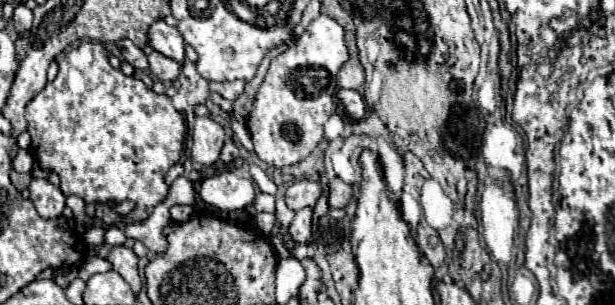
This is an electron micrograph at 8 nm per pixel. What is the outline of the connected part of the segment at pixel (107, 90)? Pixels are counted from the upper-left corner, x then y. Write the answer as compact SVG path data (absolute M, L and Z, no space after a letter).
M85 41L85 43L81 43L79 47L71 49L71 51L61 59L57 77L55 77L39 95L35 95L35 99L27 105L25 119L27 119L27 123L29 123L27 131L29 131L29 135L31 135L31 147L29 147L29 151L31 151L33 157L35 157L33 169L43 169L43 171L47 171L47 173L49 173L49 171L55 171L55 173L59 175L59 179L61 179L61 191L63 191L65 197L69 197L69 195L79 195L81 199L85 199L85 203L95 203L95 205L97 205L97 203L115 205L115 203L123 203L123 201L129 199L129 201L133 201L133 203L137 205L135 211L131 211L131 221L141 221L141 219L145 219L145 217L153 211L153 207L159 205L159 203L167 197L169 187L167 187L167 183L163 181L163 177L165 177L165 173L167 173L173 165L179 163L181 153L183 153L183 131L185 131L183 115L175 111L175 107L173 107L173 103L171 103L171 99L169 99L167 95L157 95L157 93L153 93L151 89L147 89L147 87L143 85L143 81L139 81L139 79L135 79L135 77L127 77L127 75L123 75L119 69L113 69L111 63L109 63L107 51L105 51L105 47L103 47L101 43L89 43L89 41Z

